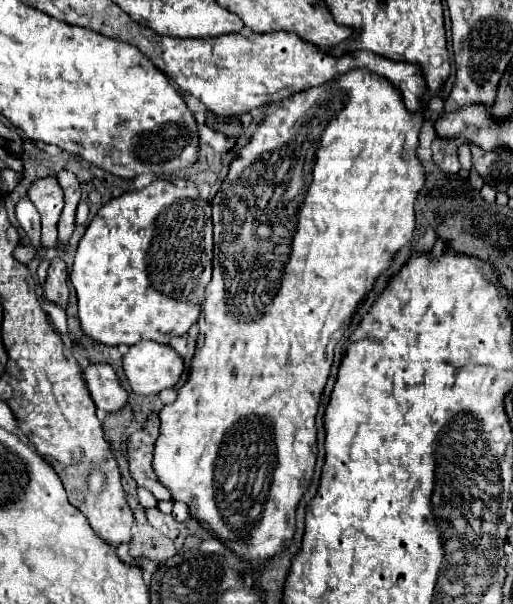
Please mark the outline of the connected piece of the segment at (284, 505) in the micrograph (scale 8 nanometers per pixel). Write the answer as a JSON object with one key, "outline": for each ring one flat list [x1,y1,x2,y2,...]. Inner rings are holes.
{"outline":[[353,70,349,74,349,84,345,78,327,82,325,86,309,88,301,94,285,98,269,110,263,124,255,130,253,138,245,148,239,150,231,162,227,180,221,184,213,198,213,226,215,226,215,258,213,258,213,280,205,288,203,300,203,348,197,348,187,382,179,388,177,400,163,406,159,412,161,434,155,442,153,470,159,482,169,488,173,500,181,500,189,506,191,516,197,518,203,528,213,532,219,540,253,566,261,568,271,556,287,548,295,532,295,506,303,492,309,488,315,458,317,458,317,428,315,416,323,388,327,384,333,350,341,340,343,332,349,328,357,306,363,302,365,294,373,290,379,276,393,264,393,258,401,246,405,246,415,230,413,202,417,192,425,182,425,172,415,156,417,136,423,126,423,116,411,116,401,102,401,94,385,78,379,78,367,70]]}

